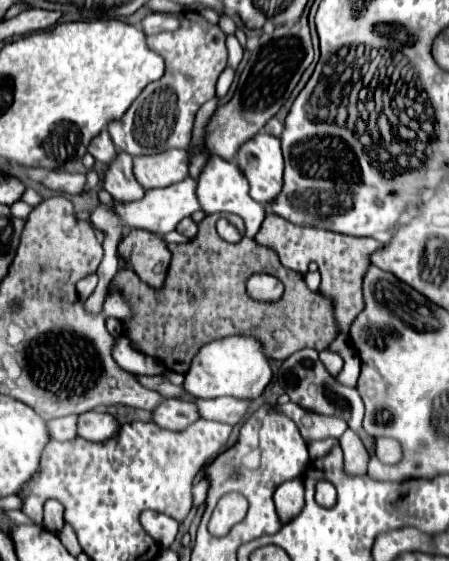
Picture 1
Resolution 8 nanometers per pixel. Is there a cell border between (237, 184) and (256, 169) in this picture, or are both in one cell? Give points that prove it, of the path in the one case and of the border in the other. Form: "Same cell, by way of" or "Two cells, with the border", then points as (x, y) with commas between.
Two cells, with the border (235, 161), (242, 168), (244, 174), (247, 175), (248, 182), (250, 183), (251, 197), (256, 202), (260, 202), (261, 205), (266, 206)

